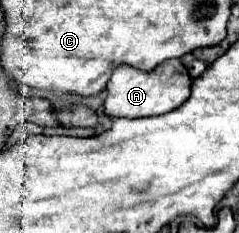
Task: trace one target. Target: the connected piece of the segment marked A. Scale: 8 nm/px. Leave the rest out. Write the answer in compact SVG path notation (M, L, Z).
M168 59L154 71L140 71L130 65L118 65L108 81L104 113L110 117L150 117L178 109L190 97L192 77L180 59Z

